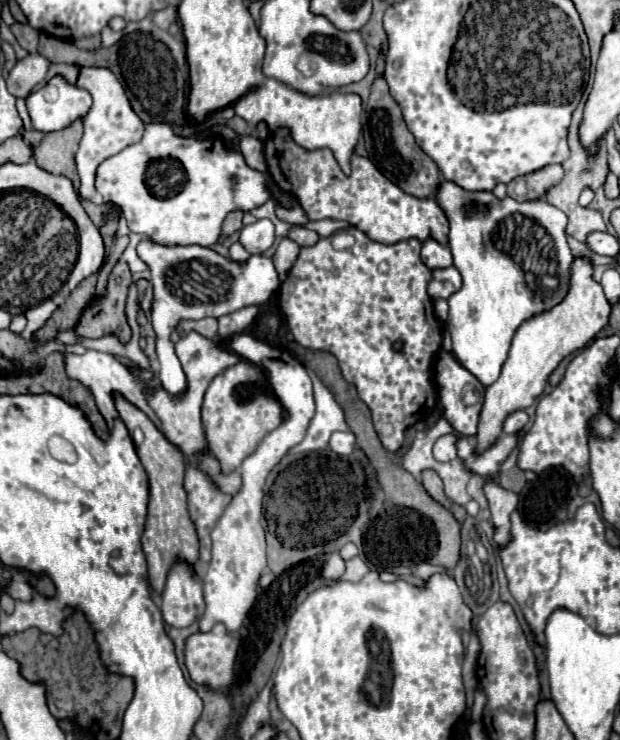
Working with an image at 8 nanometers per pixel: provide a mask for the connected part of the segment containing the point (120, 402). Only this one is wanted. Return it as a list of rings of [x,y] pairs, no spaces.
[[[116,395],[116,409],[124,421],[124,425],[130,431],[130,437],[136,445],[138,457],[148,473],[150,483],[150,501],[148,501],[148,515],[146,515],[146,527],[142,535],[142,549],[146,553],[148,561],[148,577],[150,585],[156,593],[162,593],[168,569],[174,561],[190,561],[194,563],[198,559],[198,537],[196,529],[190,521],[188,507],[186,507],[186,491],[184,491],[184,455],[156,429],[156,425],[132,403],[128,403],[124,397]]]

